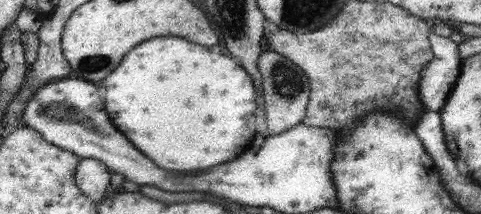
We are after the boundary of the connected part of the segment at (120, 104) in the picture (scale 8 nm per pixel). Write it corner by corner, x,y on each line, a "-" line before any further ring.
160,36
156,40
146,40
136,48
136,52
128,52
128,56
124,56
124,64
120,64
112,76
102,82
106,86
108,116
112,116
114,126
164,170
196,172
230,162
250,146
256,134
254,112
258,104
248,72
232,58
208,52
183,37

